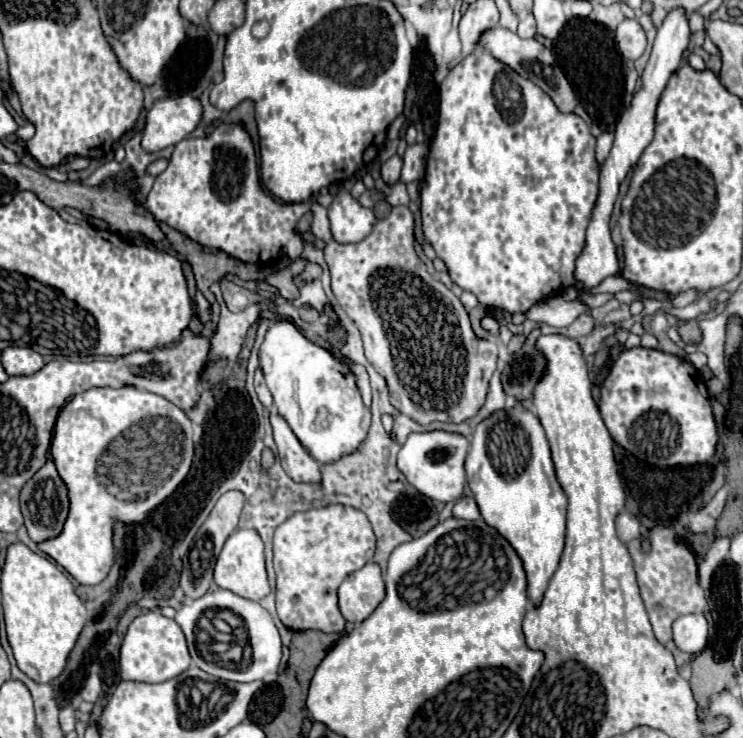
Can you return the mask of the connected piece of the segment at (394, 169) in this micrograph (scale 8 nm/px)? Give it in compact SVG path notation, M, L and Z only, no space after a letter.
M398 155L390 157L384 165L382 165L382 179L388 187L392 187L394 183L398 183L400 179L400 171L402 171L402 159Z

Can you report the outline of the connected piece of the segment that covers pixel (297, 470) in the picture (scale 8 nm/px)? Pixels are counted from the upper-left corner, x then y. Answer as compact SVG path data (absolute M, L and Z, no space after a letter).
M270 413L270 425L274 429L274 441L278 445L284 471L294 481L320 481L318 463L302 447L302 443L286 423L286 419L278 413Z

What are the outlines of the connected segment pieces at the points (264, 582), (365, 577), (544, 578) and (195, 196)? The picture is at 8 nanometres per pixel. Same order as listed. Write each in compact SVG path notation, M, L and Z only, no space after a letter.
M238 529L228 537L214 567L214 581L218 587L228 589L250 601L260 601L270 593L270 583L264 567L264 543L256 531Z
M376 563L350 573L338 589L338 607L346 621L364 621L384 599L384 581Z
M514 407L484 419L472 437L466 473L482 519L494 527L522 559L528 579L528 599L538 607L564 549L568 505L566 493L556 479L550 445L538 417Z
M222 123L208 137L202 137L202 139L190 137L190 139L180 141L174 147L168 169L156 177L154 187L146 197L146 207L152 211L152 215L158 221L174 227L176 231L184 233L186 237L210 249L220 249L246 263L266 265L278 255L286 255L292 261L300 257L304 243L302 243L302 237L296 235L294 227L298 219L310 211L310 201L306 203L274 201L260 185L256 151L254 151L254 145L248 133L244 131L242 125Z

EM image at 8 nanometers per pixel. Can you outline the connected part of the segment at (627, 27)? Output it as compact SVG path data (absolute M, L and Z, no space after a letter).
M624 19L616 29L616 43L628 61L636 61L646 49L646 33L636 19Z

